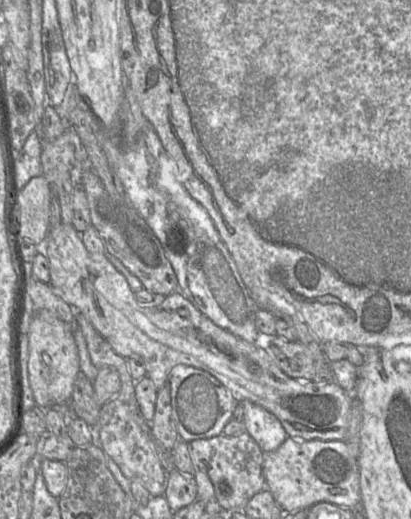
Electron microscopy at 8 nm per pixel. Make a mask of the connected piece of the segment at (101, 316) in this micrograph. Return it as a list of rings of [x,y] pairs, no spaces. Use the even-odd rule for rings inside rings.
[[[72,224],[50,228],[42,249],[49,261],[52,289],[84,314],[118,355],[142,357],[146,376],[158,390],[172,368],[184,364],[209,372],[238,402],[250,401],[272,413],[293,439],[333,441],[346,437],[351,395],[336,381],[317,383],[287,376],[267,350],[215,325],[179,291],[163,300],[157,297],[155,305],[138,304],[126,278],[105,255],[89,252]]]

